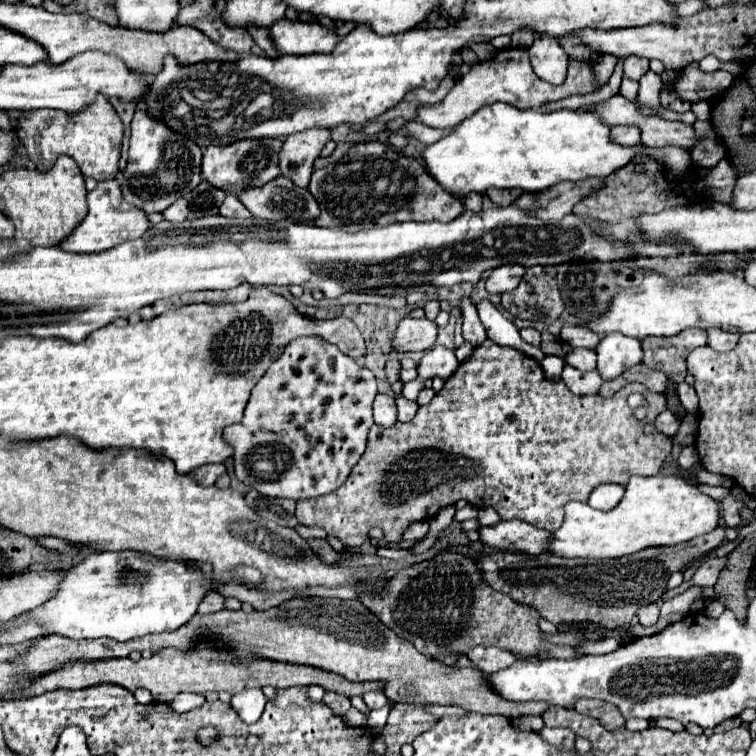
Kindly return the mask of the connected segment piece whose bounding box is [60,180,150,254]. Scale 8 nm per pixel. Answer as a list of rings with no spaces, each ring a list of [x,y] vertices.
[[[104,180],[104,182],[98,182],[98,186],[92,192],[88,192],[88,214],[84,222],[60,244],[60,248],[68,252],[80,252],[80,254],[104,252],[122,242],[140,238],[148,228],[150,228],[150,222],[148,222],[146,212],[138,210],[136,206],[128,204],[122,198],[118,180]]]

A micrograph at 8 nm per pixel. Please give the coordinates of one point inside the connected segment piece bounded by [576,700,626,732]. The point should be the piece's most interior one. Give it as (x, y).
(609, 716)

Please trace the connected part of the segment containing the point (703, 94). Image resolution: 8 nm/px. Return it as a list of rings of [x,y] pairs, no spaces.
[[[690,64],[684,68],[674,82],[674,92],[688,102],[698,102],[698,100],[708,100],[718,94],[724,94],[734,82],[734,76],[730,72],[718,70],[718,72],[702,72],[698,64]]]

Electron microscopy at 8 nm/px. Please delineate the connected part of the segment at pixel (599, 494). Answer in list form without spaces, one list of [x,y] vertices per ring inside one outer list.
[[[602,484],[592,492],[592,496],[588,500],[588,506],[596,508],[596,510],[602,510],[602,512],[608,512],[622,500],[622,496],[624,496],[624,486]]]

